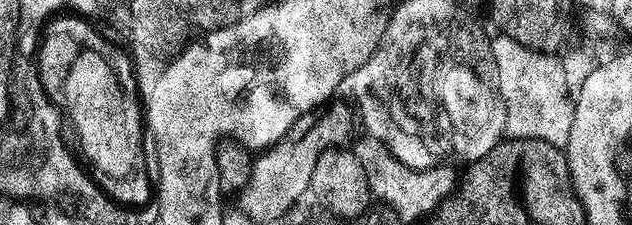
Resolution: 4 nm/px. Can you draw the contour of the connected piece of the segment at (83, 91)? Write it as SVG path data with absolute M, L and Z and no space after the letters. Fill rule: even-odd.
M82 50L68 72L68 84L64 91L64 106L70 109L70 122L78 133L82 145L81 157L91 162L106 180L126 180L131 177L144 138L144 114L134 103L135 99L124 92L116 72L100 56L91 50Z

